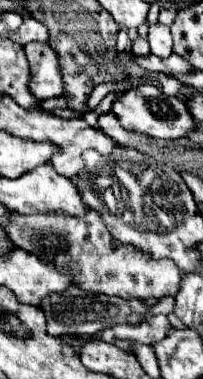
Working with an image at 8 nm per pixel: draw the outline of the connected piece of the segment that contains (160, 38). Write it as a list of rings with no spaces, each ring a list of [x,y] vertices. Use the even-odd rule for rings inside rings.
[[[160,22],[148,24],[148,26],[150,26],[150,30],[148,30],[150,50],[158,56],[170,56],[172,54],[172,36],[170,36],[168,26],[164,26]]]

